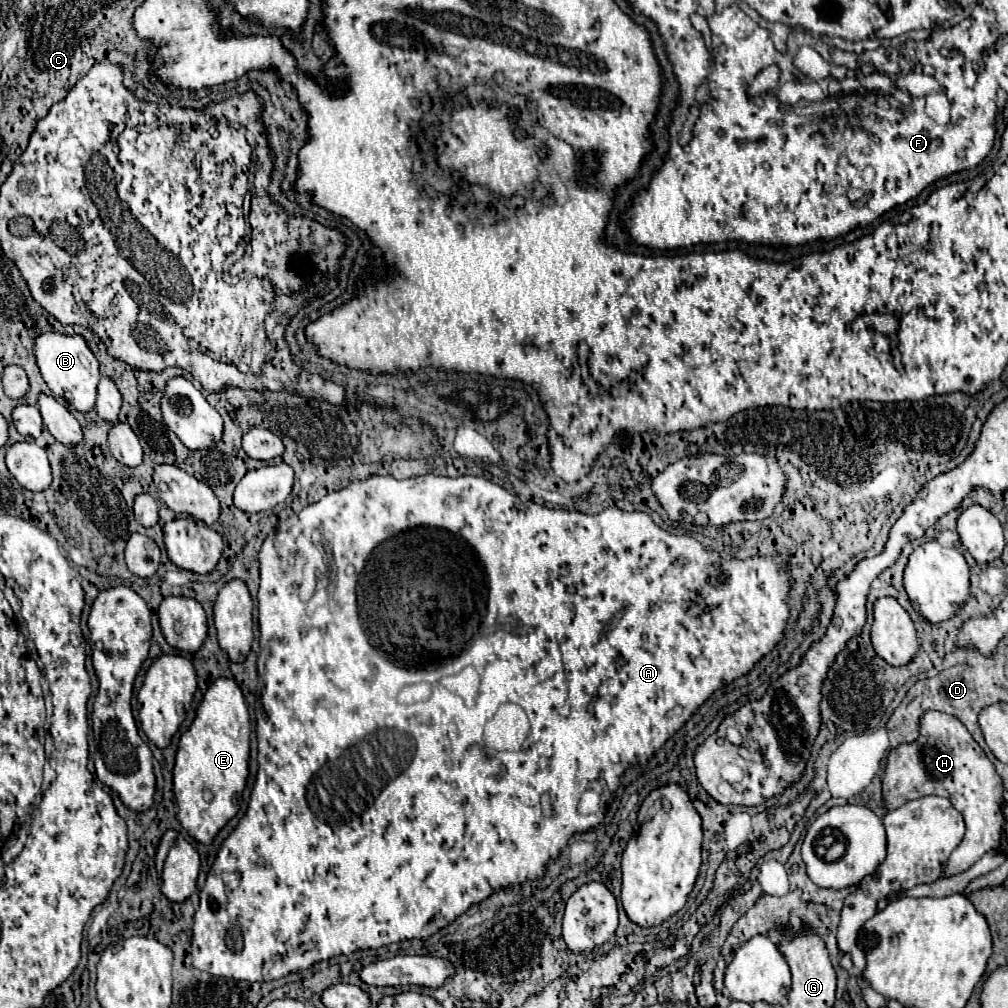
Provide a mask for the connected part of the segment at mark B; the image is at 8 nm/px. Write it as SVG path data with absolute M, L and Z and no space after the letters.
M45 332L35 342L35 358L41 368L43 380L51 388L53 396L63 398L77 412L89 412L95 408L97 384L101 380L99 362L81 336L63 336L59 332Z

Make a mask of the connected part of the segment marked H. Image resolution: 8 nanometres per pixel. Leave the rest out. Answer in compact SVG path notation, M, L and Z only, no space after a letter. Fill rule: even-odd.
M929 710L921 718L921 734L913 744L901 744L893 748L887 756L887 768L883 776L883 798L887 810L895 810L909 800L935 794L945 796L965 818L965 838L957 850L949 856L945 866L945 876L959 874L973 866L985 852L997 850L1001 844L1003 814L987 810L987 796L991 792L991 778L997 786L997 796L1003 794L999 776L995 774L993 762L987 758L983 748L971 738L967 728L949 714Z

